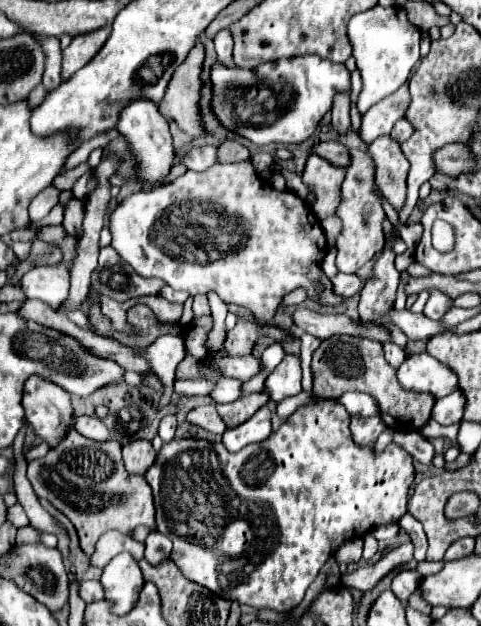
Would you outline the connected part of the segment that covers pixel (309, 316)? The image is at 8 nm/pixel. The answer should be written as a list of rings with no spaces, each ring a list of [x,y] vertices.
[[[299,306],[293,312],[293,322],[299,330],[309,332],[311,336],[325,340],[335,334],[349,334],[349,336],[369,336],[379,342],[389,342],[387,334],[383,330],[375,330],[375,326],[359,326],[353,320],[349,320],[345,314],[319,314],[309,308]]]

